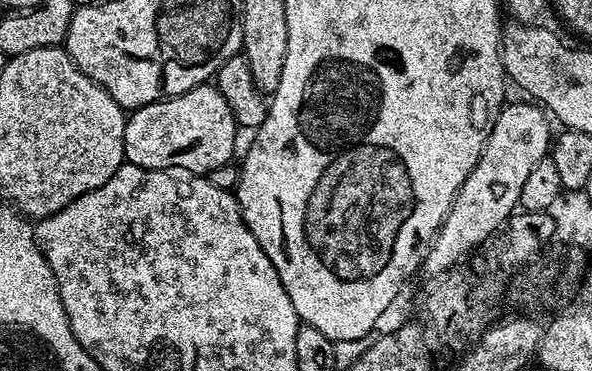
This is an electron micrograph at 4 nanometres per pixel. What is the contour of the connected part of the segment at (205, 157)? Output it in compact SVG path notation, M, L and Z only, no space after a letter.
M203 84L174 98L163 98L133 111L124 128L126 162L149 170L184 168L193 174L209 175L212 168L220 168L231 161L234 141L240 127L234 121L228 100L213 84Z

